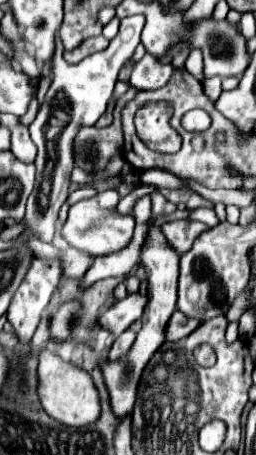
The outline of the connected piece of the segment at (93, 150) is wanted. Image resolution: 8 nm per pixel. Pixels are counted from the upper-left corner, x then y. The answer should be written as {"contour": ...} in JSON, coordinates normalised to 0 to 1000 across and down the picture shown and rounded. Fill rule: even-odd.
{"contour":[[[504,193],[449,229],[441,242],[441,273],[418,281],[379,277],[324,277],[293,308],[293,365],[309,365],[340,382],[395,382],[434,347],[473,334],[480,321],[480,290],[473,290],[473,242],[480,233],[535,211],[535,193]]]}

